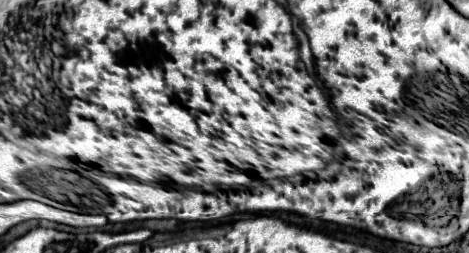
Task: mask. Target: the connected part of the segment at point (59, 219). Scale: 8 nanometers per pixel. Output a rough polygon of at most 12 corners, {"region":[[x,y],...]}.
{"region":[[16,201],[16,225],[46,219],[70,227],[104,227],[106,215],[82,215],[38,201]]}

